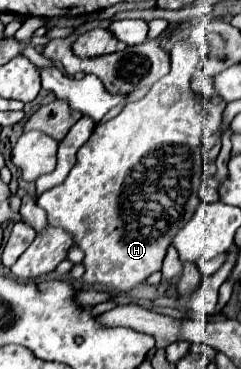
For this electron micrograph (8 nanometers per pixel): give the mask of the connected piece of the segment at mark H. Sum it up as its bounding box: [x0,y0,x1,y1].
[38,43,204,291]

